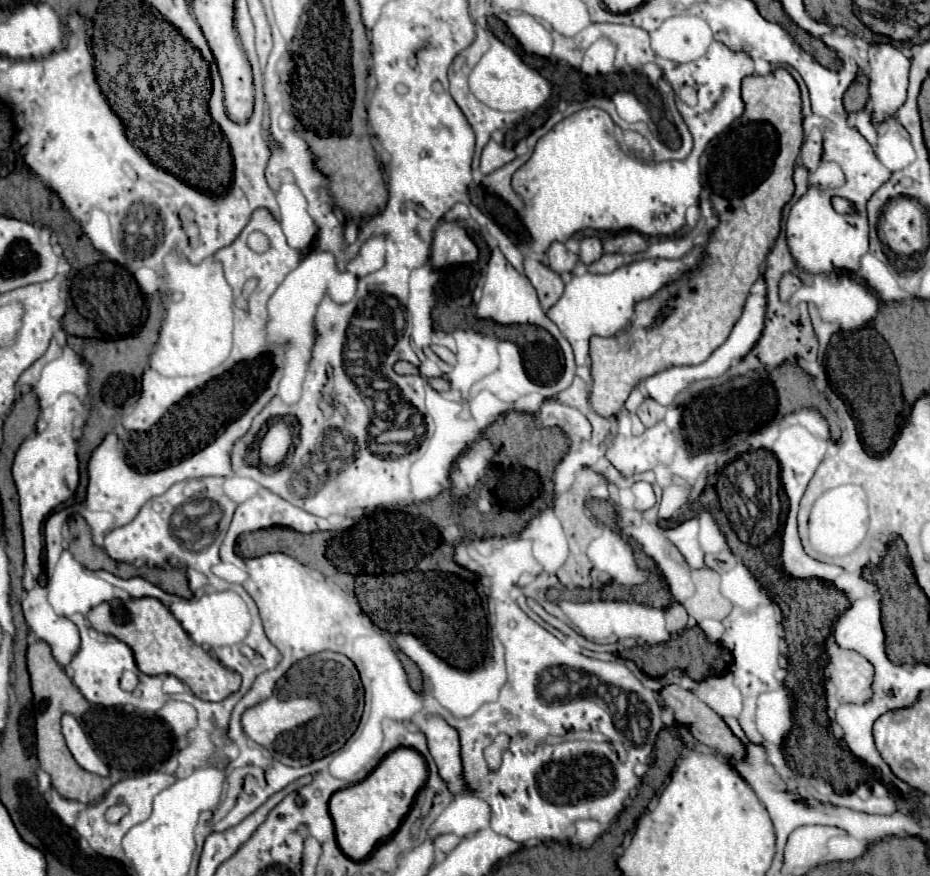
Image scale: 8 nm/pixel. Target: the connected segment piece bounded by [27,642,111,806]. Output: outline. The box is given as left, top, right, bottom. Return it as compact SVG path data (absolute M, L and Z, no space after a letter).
M35 642L27 648L27 668L31 674L31 688L33 688L33 708L35 708L35 728L37 728L37 758L41 768L51 776L53 788L67 800L77 800L81 804L95 804L99 798L105 796L105 792L111 788L109 778L101 778L97 774L91 774L83 770L75 758L71 756L63 734L61 734L61 716L73 714L83 716L87 712L87 700L83 694L75 688L75 684L69 680L65 670L57 664L57 660L51 654L51 648L47 642Z

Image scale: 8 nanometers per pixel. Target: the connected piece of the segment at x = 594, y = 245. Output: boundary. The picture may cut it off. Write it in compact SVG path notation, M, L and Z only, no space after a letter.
M583 238L579 246L581 246L579 248L579 260L583 264L591 264L603 256L603 248L601 248L599 238Z

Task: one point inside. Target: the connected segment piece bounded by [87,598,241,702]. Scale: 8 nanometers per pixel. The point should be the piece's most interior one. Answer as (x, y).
(161, 646)

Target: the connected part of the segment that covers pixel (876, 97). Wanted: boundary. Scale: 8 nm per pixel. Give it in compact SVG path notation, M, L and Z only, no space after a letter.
M871 44L869 66L873 122L883 122L885 118L895 116L905 100L911 60L893 44Z

